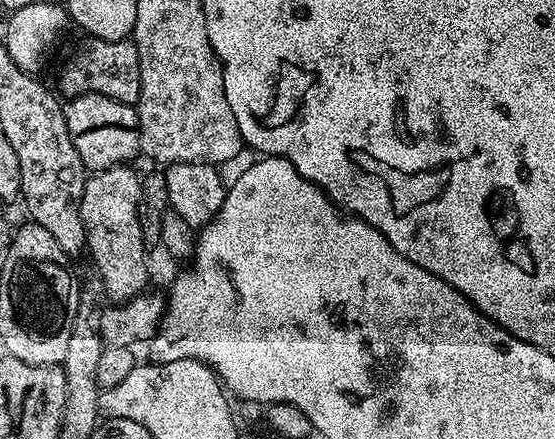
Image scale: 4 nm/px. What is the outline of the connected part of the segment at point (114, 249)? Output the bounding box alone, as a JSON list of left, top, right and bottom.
[81,165,147,303]

